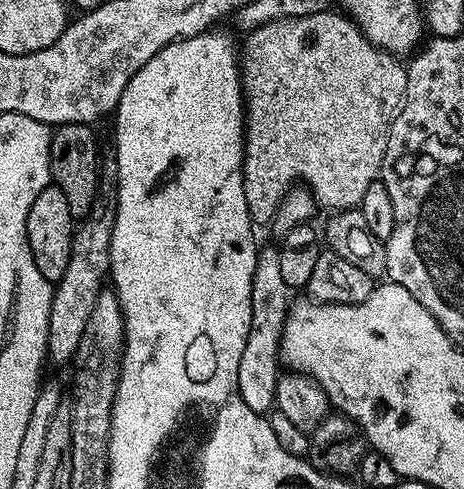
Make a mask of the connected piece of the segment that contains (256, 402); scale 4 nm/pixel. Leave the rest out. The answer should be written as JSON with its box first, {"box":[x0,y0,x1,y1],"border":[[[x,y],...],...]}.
{"box":[238,246,290,414],"border":[[[276,246],[269,247],[261,247],[256,254],[250,286],[250,334],[246,334],[246,346],[242,349],[242,358],[238,362],[238,390],[242,394],[242,402],[246,402],[250,410],[261,414],[271,413],[276,403],[276,387],[278,378],[282,375],[280,343],[290,307],[290,289],[282,278],[278,262],[280,249]]]}

